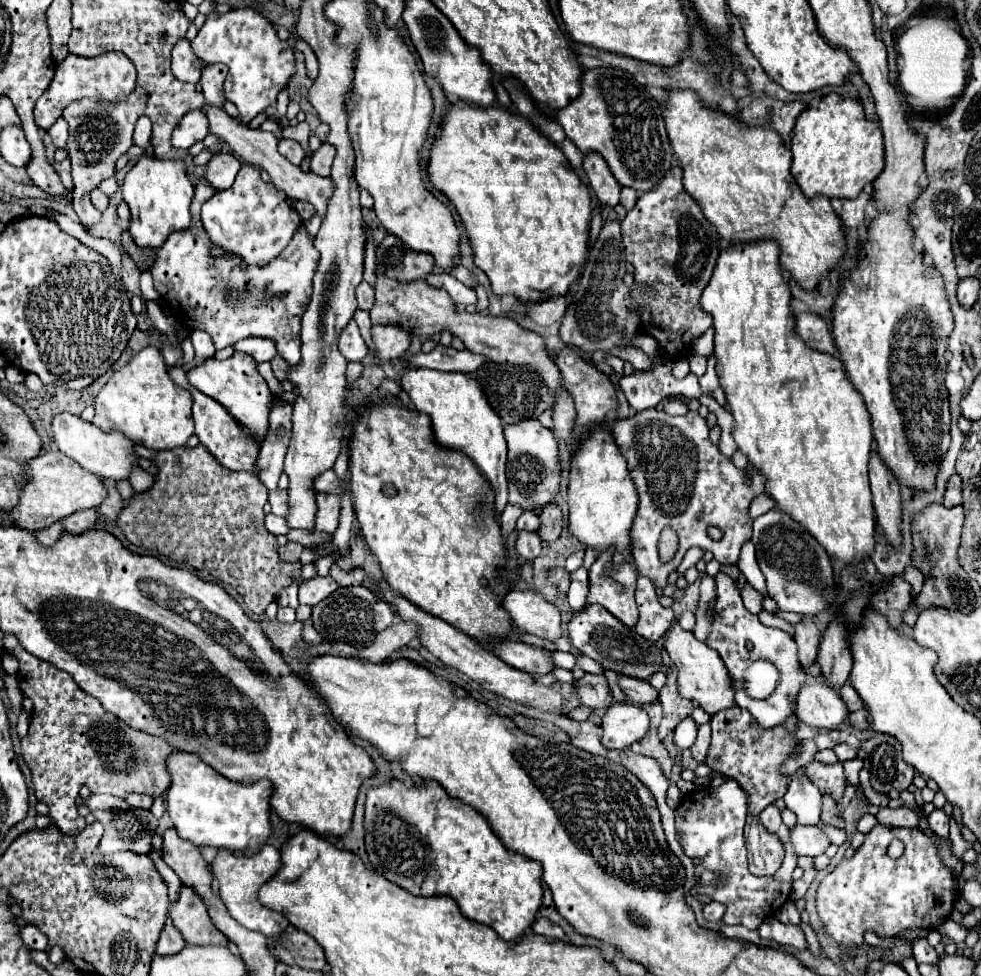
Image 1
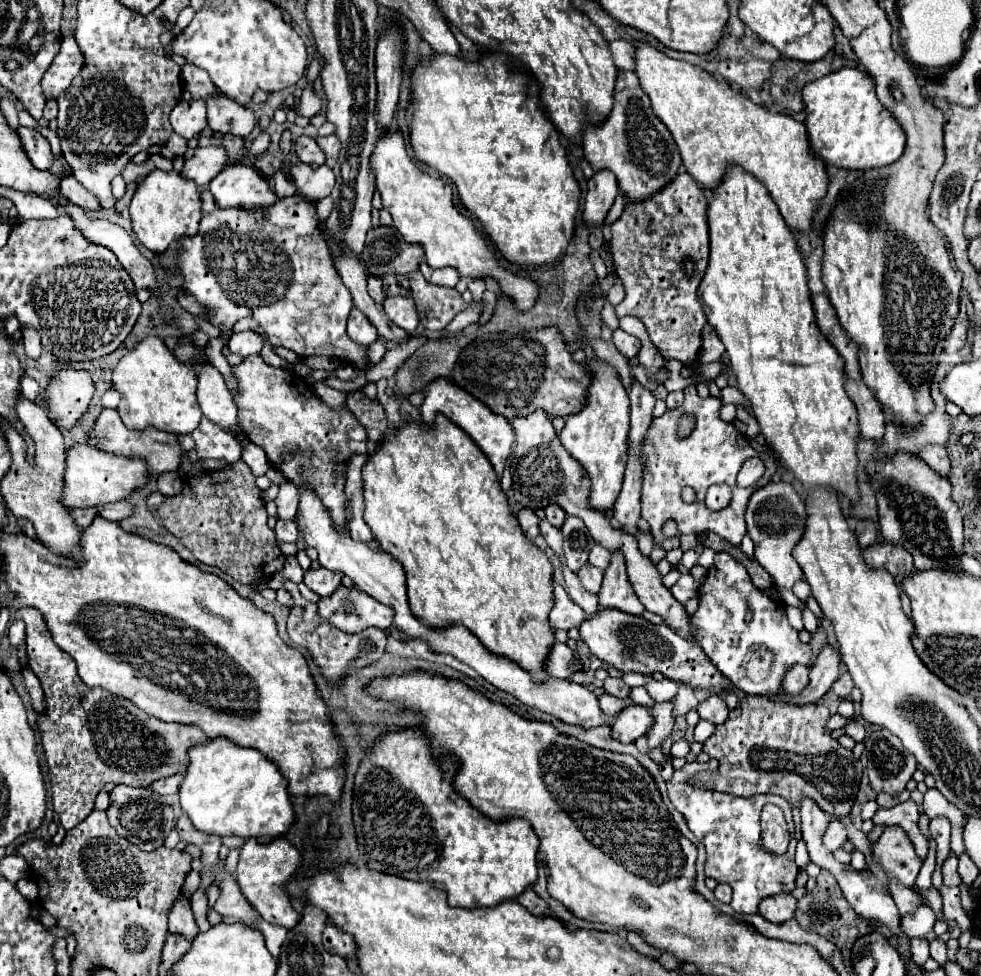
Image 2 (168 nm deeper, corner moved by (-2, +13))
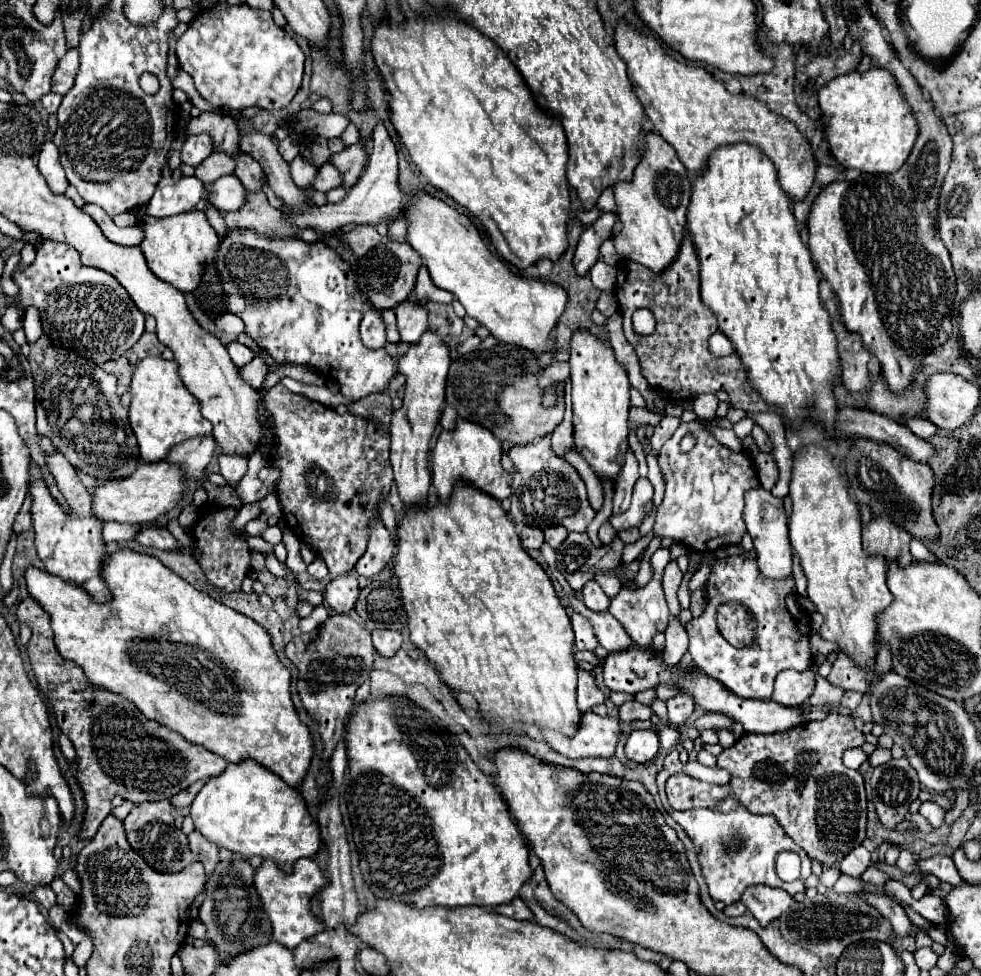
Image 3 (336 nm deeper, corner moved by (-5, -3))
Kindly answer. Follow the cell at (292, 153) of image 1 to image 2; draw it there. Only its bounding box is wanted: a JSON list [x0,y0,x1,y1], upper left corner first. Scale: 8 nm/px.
[294,136,326,166]

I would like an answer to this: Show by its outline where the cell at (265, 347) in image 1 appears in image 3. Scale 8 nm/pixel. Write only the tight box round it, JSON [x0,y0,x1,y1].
[227,342,255,368]

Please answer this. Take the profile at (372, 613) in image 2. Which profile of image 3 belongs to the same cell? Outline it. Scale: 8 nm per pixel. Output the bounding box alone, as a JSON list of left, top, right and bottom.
[373,630,401,656]

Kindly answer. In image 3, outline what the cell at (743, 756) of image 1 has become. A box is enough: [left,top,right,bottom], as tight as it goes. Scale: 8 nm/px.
[667,714,867,868]

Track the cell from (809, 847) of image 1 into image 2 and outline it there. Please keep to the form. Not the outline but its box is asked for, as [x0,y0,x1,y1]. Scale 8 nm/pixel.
[824,820,848,852]

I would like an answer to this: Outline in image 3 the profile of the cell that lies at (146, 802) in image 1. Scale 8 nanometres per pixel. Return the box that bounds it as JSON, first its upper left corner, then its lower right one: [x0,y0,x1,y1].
[171,782,203,810]

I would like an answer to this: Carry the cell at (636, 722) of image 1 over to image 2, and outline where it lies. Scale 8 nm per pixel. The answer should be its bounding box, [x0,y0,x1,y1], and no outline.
[612,704,654,744]

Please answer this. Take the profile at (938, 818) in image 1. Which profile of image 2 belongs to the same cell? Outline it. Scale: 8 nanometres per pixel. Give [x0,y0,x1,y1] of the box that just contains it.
[930,816,950,866]

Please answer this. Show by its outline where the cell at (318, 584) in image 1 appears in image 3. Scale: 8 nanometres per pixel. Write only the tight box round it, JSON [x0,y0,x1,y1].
[323,574,359,614]

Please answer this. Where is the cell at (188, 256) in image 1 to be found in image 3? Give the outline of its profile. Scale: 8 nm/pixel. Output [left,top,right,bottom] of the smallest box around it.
[213,230,397,400]

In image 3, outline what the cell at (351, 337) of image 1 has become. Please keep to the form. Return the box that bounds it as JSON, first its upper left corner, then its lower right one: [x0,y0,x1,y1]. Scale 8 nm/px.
[361,310,385,350]

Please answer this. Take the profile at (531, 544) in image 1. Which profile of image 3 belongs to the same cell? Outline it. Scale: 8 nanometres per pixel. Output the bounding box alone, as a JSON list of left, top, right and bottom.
[519,526,543,550]

